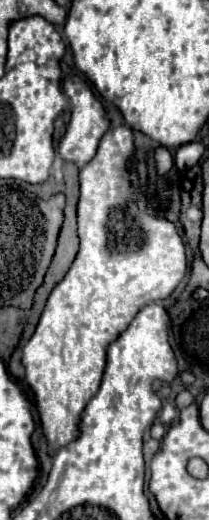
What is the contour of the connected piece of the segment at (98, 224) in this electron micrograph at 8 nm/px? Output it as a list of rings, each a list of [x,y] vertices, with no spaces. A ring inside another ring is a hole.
[[[121,125],[121,127],[113,127],[109,129],[101,143],[99,143],[99,149],[97,149],[97,155],[91,159],[91,163],[87,163],[81,173],[79,173],[79,181],[81,181],[81,197],[79,197],[79,209],[77,209],[77,223],[79,223],[79,239],[81,239],[81,245],[79,245],[79,251],[77,251],[77,257],[71,265],[71,269],[67,271],[67,275],[63,277],[61,283],[55,285],[55,289],[51,291],[49,299],[47,299],[47,305],[41,313],[41,319],[37,323],[37,329],[33,333],[33,337],[27,341],[27,345],[23,347],[23,365],[25,365],[25,381],[27,385],[33,389],[35,393],[35,399],[37,399],[37,411],[41,415],[41,425],[43,425],[43,431],[45,431],[45,437],[47,441],[57,449],[57,447],[63,447],[67,443],[71,443],[73,439],[77,439],[77,425],[79,425],[79,415],[83,411],[83,407],[87,405],[87,401],[97,393],[99,385],[101,385],[101,377],[103,377],[103,369],[105,369],[105,349],[107,345],[117,339],[117,335],[131,323],[131,319],[135,317],[135,313],[149,305],[149,303],[157,303],[157,301],[163,301],[167,299],[175,287],[183,281],[185,273],[187,273],[187,255],[185,255],[185,243],[183,243],[183,237],[179,235],[179,229],[175,227],[175,223],[171,223],[167,219],[167,215],[163,213],[157,213],[157,211],[149,211],[149,209],[141,209],[139,207],[139,175],[137,173],[129,173],[127,169],[127,161],[129,157],[135,153],[135,145],[133,145],[133,131],[127,127],[127,125]]]

